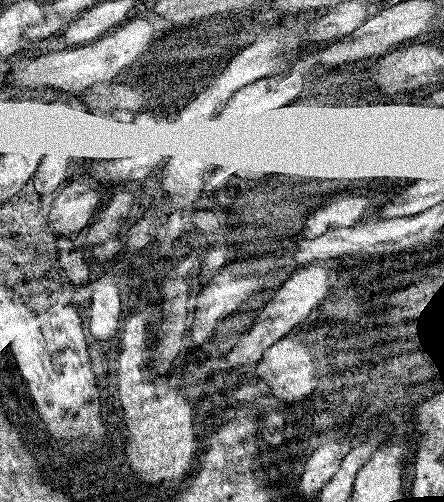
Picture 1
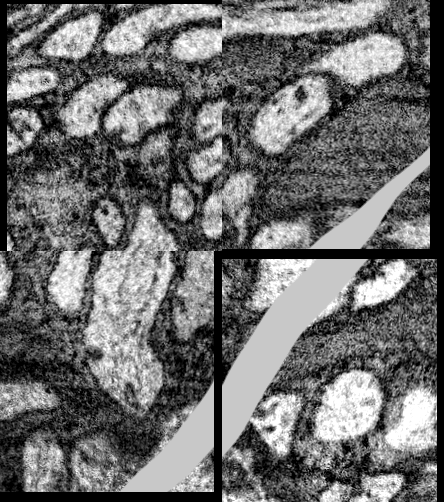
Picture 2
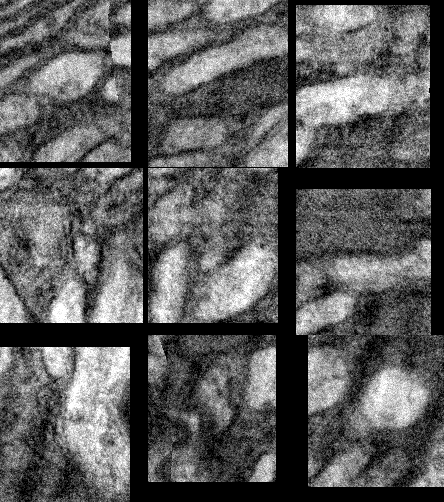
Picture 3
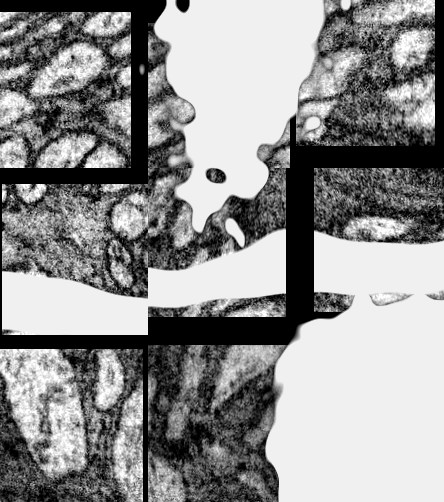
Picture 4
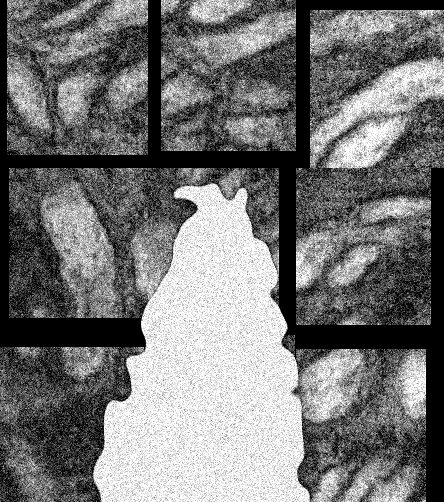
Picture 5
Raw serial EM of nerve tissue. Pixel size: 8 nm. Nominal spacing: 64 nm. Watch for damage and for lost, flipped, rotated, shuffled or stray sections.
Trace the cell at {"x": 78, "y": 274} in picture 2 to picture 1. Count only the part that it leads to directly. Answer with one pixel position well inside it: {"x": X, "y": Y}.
{"x": 105, "y": 311}

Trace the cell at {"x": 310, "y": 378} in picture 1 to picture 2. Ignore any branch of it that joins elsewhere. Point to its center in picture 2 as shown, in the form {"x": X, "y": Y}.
{"x": 349, "y": 406}

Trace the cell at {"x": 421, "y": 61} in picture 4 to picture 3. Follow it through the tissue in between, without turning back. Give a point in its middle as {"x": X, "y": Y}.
{"x": 417, "y": 90}

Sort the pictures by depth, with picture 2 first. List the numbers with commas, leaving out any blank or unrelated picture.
2, 3, 5, 4, 1

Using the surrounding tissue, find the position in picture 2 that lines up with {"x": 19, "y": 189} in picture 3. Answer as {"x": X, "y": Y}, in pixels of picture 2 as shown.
{"x": 27, "y": 167}

